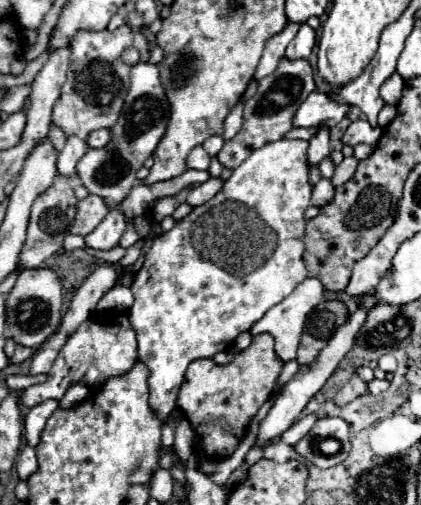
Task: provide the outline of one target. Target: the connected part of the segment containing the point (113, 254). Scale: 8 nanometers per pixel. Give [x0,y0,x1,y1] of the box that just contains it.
[86,247,124,263]

